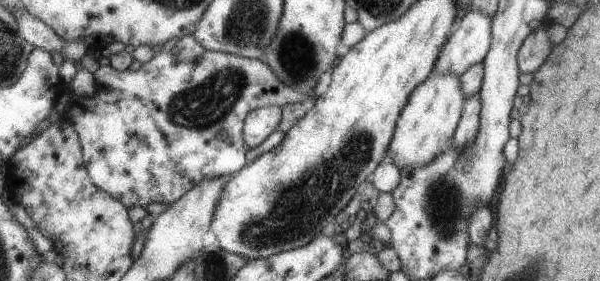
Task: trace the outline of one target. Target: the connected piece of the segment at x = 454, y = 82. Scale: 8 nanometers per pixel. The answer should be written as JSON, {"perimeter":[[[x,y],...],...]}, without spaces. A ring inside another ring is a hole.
{"perimeter":[[[431,73],[421,84],[414,86],[404,108],[398,114],[394,133],[387,147],[394,166],[398,169],[402,166],[426,166],[434,156],[442,154],[450,146],[465,100],[460,84],[460,76],[456,74]]]}

